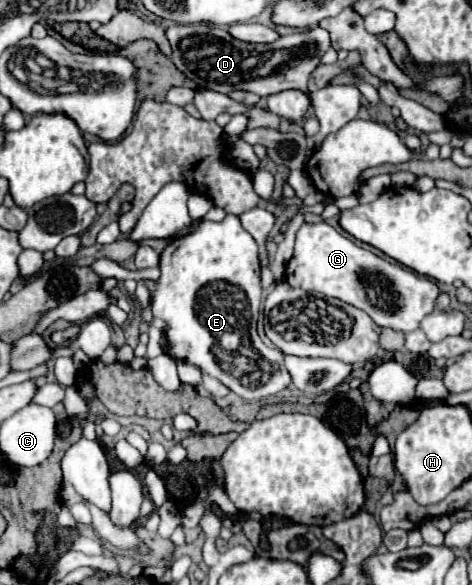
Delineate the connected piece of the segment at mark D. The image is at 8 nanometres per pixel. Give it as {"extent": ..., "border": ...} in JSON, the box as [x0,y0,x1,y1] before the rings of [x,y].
{"extent":[165,25,329,97],"border":[[[171,25],[165,29],[165,35],[173,49],[171,61],[185,77],[195,81],[197,87],[219,93],[243,89],[257,93],[259,97],[267,97],[285,89],[301,89],[309,93],[307,79],[319,65],[321,55],[329,49],[329,33],[321,27],[279,37],[267,45],[237,41],[225,29],[209,25]]]}

